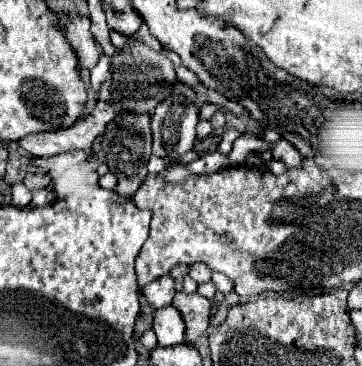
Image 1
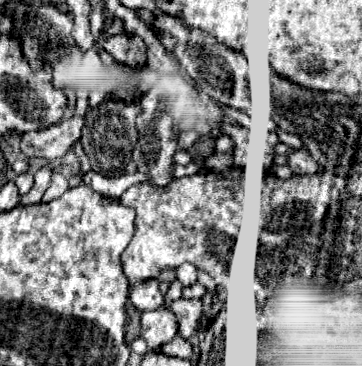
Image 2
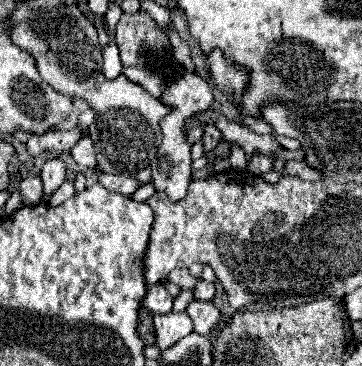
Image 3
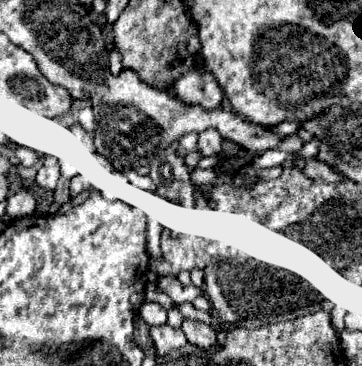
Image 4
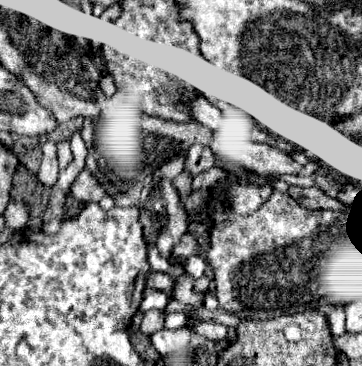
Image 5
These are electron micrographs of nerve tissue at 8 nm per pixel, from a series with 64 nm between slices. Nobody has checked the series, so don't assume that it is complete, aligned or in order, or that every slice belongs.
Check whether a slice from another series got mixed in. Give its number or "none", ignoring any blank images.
none

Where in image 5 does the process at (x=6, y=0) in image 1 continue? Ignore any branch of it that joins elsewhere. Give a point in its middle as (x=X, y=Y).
(x=0, y=95)

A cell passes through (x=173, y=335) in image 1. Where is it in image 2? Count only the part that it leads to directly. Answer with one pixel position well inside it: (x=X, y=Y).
(x=160, y=326)

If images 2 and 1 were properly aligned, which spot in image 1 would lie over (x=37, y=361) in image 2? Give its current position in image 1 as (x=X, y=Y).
(x=52, y=361)

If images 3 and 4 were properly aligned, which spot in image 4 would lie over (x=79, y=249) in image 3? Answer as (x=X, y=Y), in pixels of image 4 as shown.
(x=74, y=258)

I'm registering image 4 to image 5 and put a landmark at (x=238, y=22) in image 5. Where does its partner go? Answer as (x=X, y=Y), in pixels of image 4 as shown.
(x=238, y=25)

